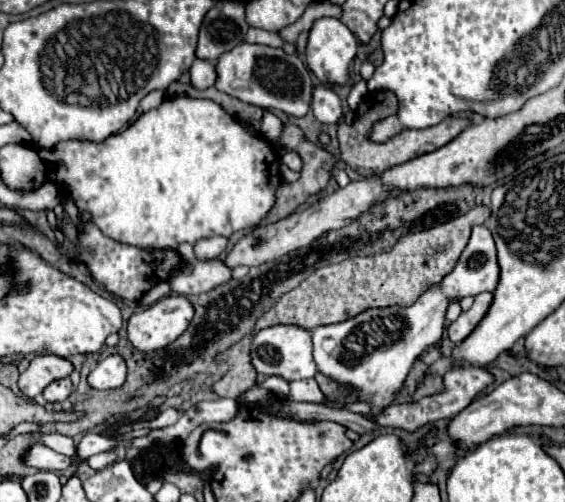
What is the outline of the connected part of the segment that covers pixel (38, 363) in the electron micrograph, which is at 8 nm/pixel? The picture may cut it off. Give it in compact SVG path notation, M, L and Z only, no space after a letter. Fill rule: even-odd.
M39 355L31 361L31 365L19 375L19 389L27 399L37 397L43 389L57 379L67 377L73 371L73 365L57 355Z

